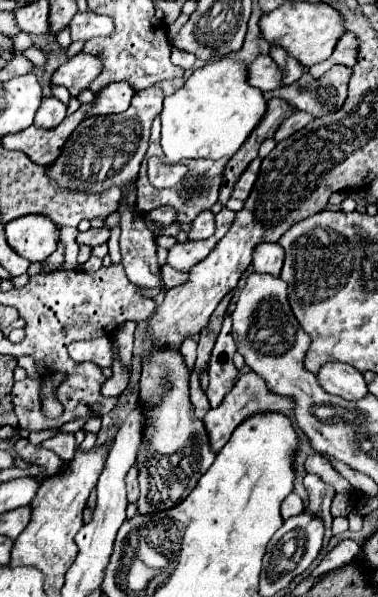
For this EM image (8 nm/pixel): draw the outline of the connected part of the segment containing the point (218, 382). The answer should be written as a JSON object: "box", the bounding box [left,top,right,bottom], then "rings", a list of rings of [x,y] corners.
{"box":[208,311,238,407],"rings":[[[230,311],[224,317],[222,323],[222,331],[216,339],[212,357],[210,357],[210,385],[208,385],[208,399],[212,407],[218,407],[224,399],[224,395],[234,387],[234,383],[238,381],[238,369],[232,363],[232,355],[236,351],[234,345],[234,337],[232,337],[232,317]]]}

